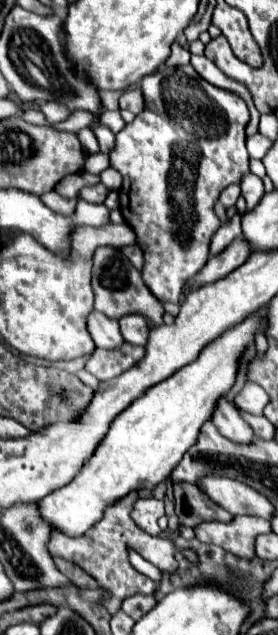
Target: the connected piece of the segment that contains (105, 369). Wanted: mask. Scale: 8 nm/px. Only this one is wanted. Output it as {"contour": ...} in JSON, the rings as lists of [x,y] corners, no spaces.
{"contour":[[[124,344],[118,350],[102,350],[96,348],[86,362],[86,370],[94,374],[98,380],[110,380],[114,376],[120,376],[128,368],[136,366],[144,358],[144,346]]]}

